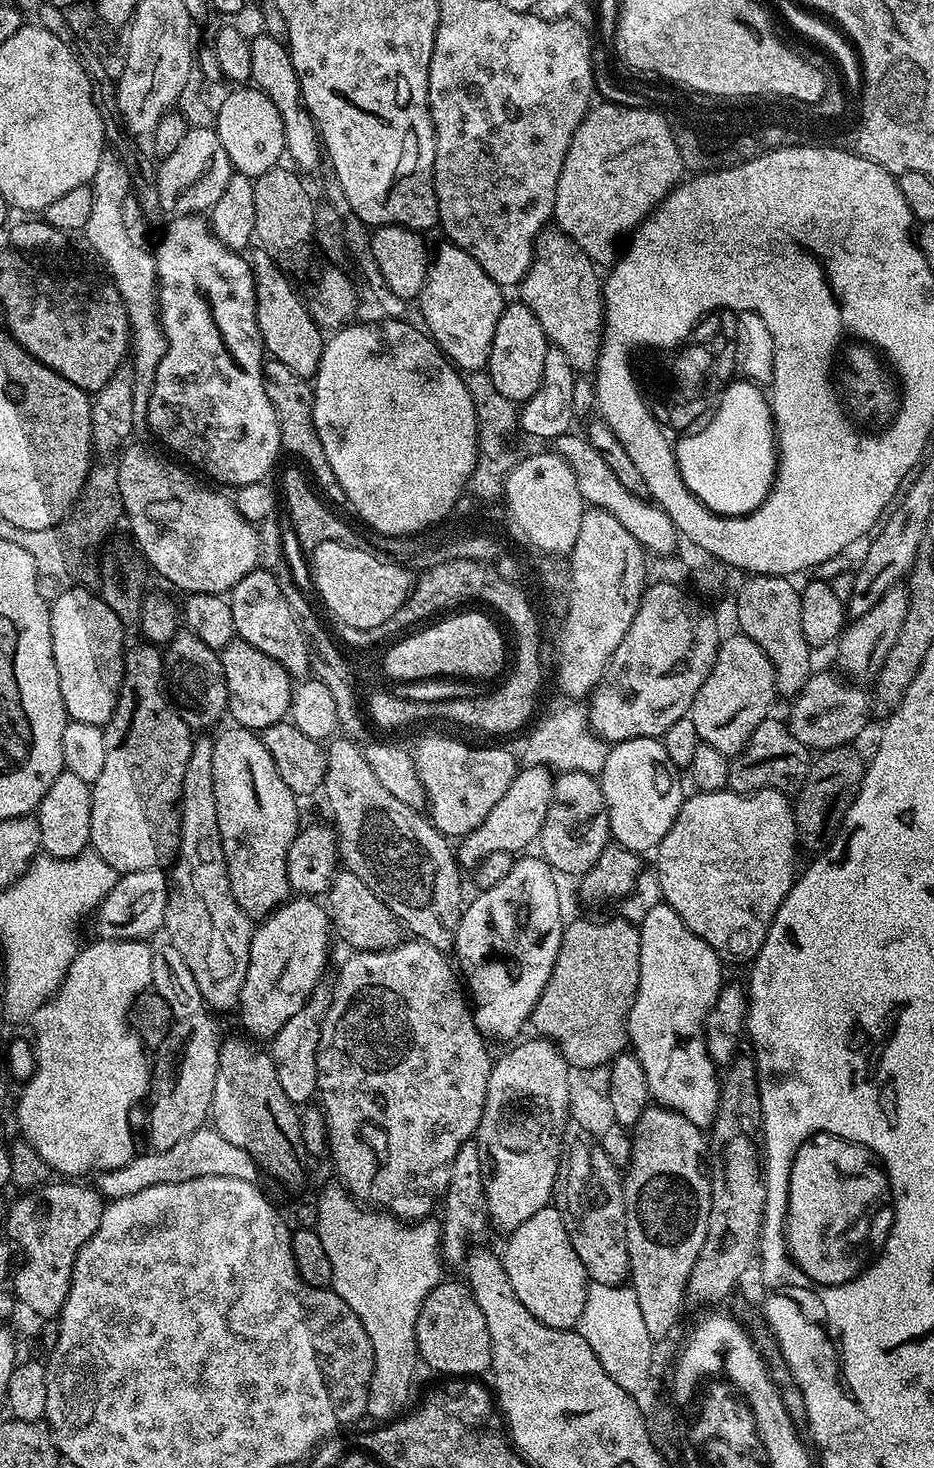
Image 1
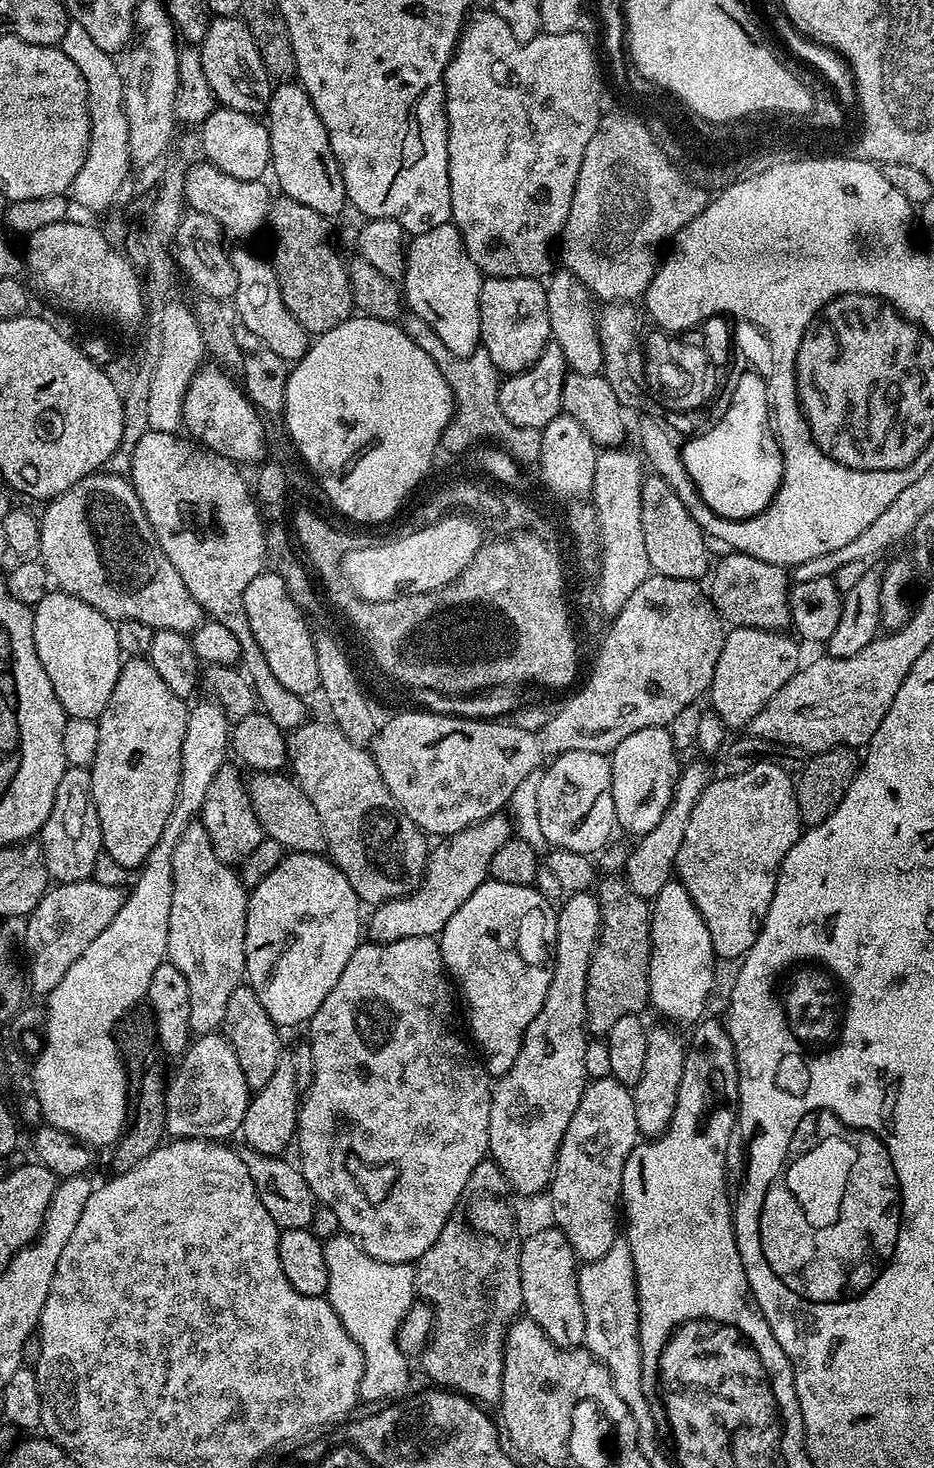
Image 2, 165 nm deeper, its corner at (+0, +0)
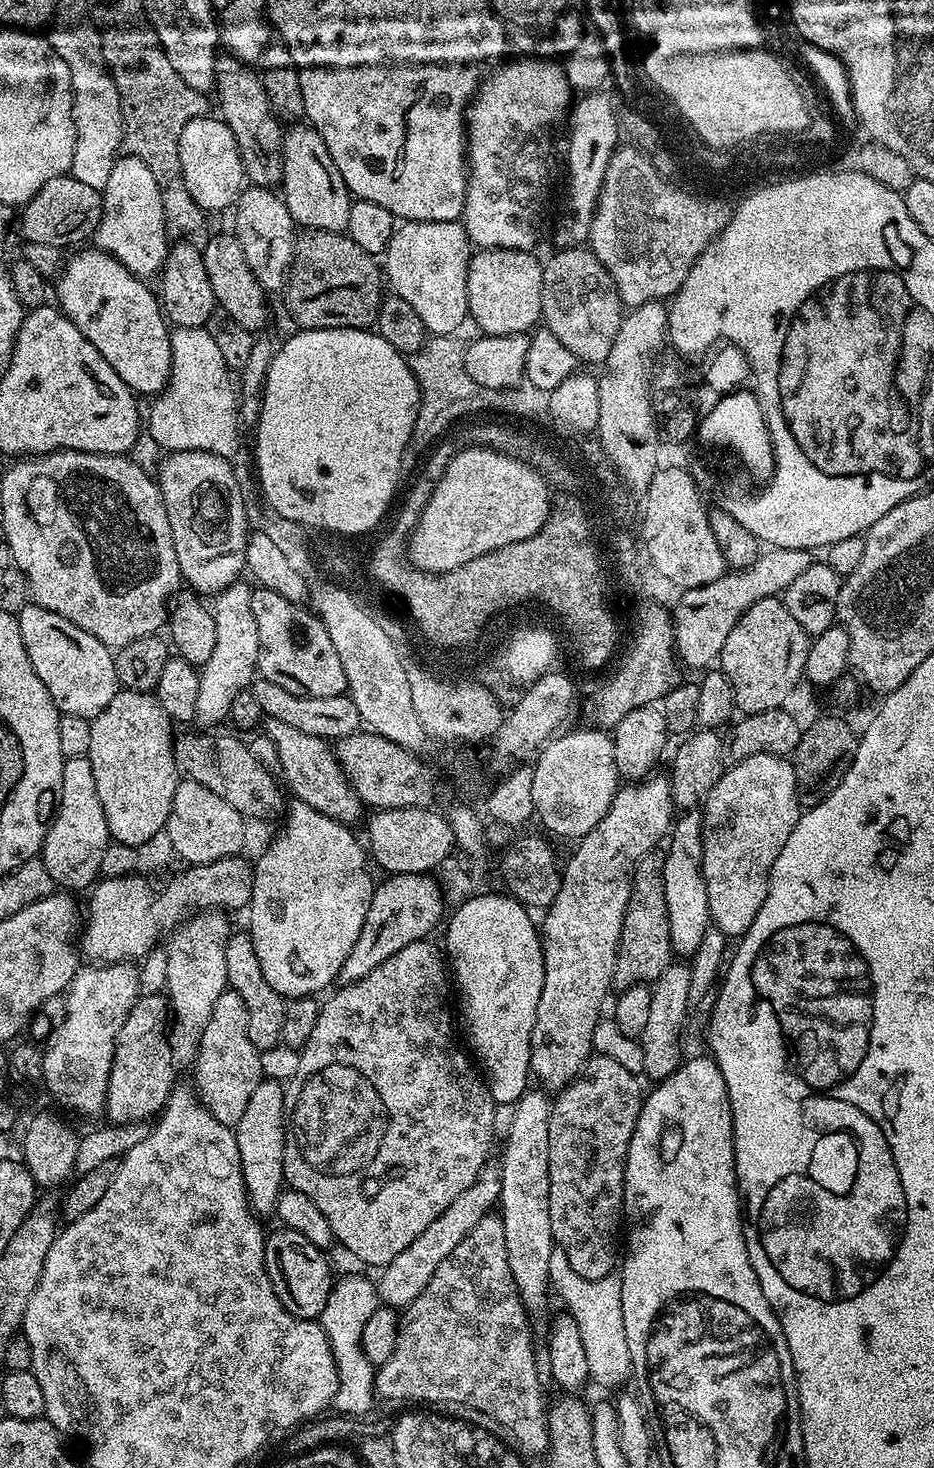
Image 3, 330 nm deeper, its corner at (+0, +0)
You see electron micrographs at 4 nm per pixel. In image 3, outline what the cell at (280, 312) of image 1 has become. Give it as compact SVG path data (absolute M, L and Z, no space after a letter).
M231 231L220 232L202 244L202 251L206 262L206 278L210 278L210 290L214 290L219 311L234 318L238 326L246 326L246 330L254 334L263 333L263 328L268 324L269 297L258 278L254 278L254 270L250 270L246 254L242 254L240 240Z

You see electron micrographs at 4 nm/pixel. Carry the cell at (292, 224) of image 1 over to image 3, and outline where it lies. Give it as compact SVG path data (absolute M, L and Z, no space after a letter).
M303 229L296 238L296 257L292 259L292 270L288 273L288 283L282 289L282 297L288 303L288 312L304 330L317 328L362 328L371 329L380 314L382 299L382 268L377 257L366 254L358 242L354 242L344 232Z

